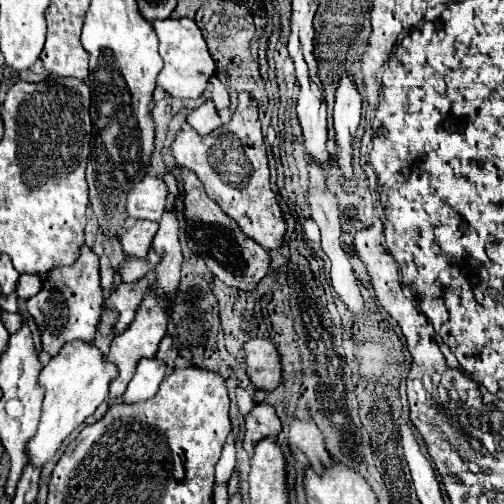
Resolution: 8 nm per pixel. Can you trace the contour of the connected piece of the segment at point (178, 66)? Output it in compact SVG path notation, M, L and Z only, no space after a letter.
M163 19L151 21L151 25L159 37L159 49L163 59L163 69L157 77L157 87L163 87L163 91L171 97L195 99L203 95L209 77L215 73L215 63L207 51L199 27L191 19Z

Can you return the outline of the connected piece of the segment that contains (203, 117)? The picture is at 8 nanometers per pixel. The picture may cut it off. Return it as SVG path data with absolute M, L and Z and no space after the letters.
M205 101L201 107L193 109L187 115L187 123L199 133L199 135L209 135L213 129L217 129L221 125L221 119L217 115L217 109L213 105L213 101Z

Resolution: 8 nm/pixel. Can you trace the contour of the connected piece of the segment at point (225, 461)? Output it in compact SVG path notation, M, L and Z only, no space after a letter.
M225 444L221 457L215 466L214 486L227 483L236 464L236 450L234 444Z

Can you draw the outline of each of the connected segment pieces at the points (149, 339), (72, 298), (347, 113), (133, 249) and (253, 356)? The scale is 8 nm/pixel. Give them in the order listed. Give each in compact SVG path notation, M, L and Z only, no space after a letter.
M149 291L145 295L145 299L141 301L141 307L139 307L133 323L129 325L129 329L125 333L121 333L121 335L115 335L115 339L111 343L111 349L109 349L109 355L105 357L107 363L111 363L111 365L115 365L119 369L119 375L109 385L109 403L113 403L115 399L119 399L125 393L129 381L133 379L133 373L137 369L139 359L141 357L155 357L157 345L159 345L159 341L163 339L163 335L167 331L167 321L169 319L165 317L165 309L169 305L171 305L169 301L163 301L163 299L155 297L155 291Z
M81 245L79 259L73 265L55 267L45 275L41 291L27 299L27 309L35 319L35 325L41 329L41 347L51 357L59 355L63 345L69 341L93 343L103 313L103 291L99 285L99 257L87 245Z
M343 75L335 93L333 123L335 123L335 141L337 141L337 165L343 171L345 179L353 179L353 135L361 119L361 97L349 75Z
M137 221L121 235L121 249L125 257L143 259L149 253L153 237L157 233L157 223L153 221Z
M249 339L243 349L251 385L261 391L273 391L281 379L281 363L275 347L267 339Z

